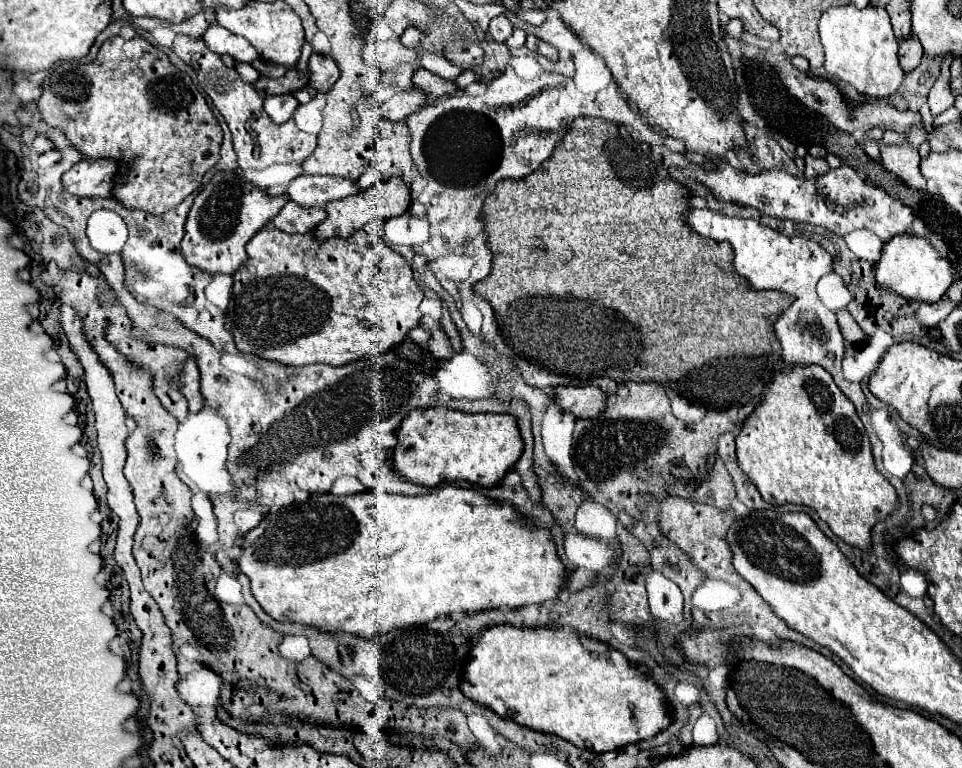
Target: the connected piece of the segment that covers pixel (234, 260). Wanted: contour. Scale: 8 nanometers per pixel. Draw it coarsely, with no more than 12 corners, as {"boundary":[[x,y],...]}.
{"boundary":[[217,172],[195,196],[181,250],[235,274],[287,196]]}

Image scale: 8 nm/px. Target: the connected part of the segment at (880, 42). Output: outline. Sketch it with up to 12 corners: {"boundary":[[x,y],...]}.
{"boundary":[[829,8],[829,76],[891,96],[905,72],[883,8]]}

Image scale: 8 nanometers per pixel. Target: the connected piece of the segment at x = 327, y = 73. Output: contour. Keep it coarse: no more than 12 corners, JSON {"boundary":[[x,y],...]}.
{"boundary":[[311,54],[309,88],[331,90],[339,68],[331,56]]}

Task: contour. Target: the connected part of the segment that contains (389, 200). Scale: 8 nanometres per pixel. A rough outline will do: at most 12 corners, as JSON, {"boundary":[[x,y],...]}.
{"boundary":[[401,178],[379,180],[327,204],[315,228],[321,240],[351,236],[377,218],[403,214],[411,190]]}

